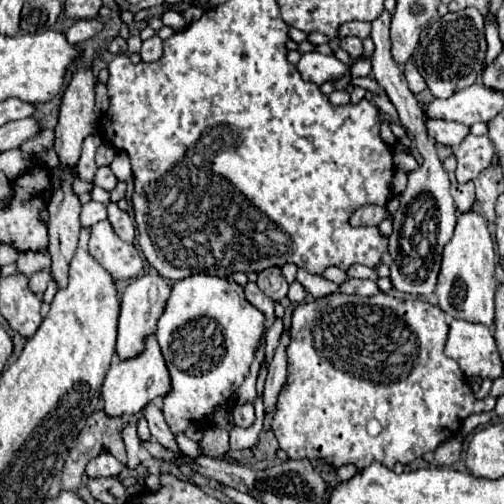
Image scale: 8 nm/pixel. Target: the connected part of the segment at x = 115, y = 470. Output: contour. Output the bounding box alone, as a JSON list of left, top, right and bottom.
[85,453,123,477]

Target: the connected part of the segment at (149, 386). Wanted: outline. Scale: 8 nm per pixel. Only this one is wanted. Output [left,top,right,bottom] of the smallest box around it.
[101,335,171,417]

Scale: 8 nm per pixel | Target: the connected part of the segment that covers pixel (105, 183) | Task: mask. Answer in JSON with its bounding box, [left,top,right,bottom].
[95,167,117,191]

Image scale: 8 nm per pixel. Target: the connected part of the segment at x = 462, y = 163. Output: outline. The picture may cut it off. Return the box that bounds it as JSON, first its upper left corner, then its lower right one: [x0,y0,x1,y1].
[453,135,495,183]

